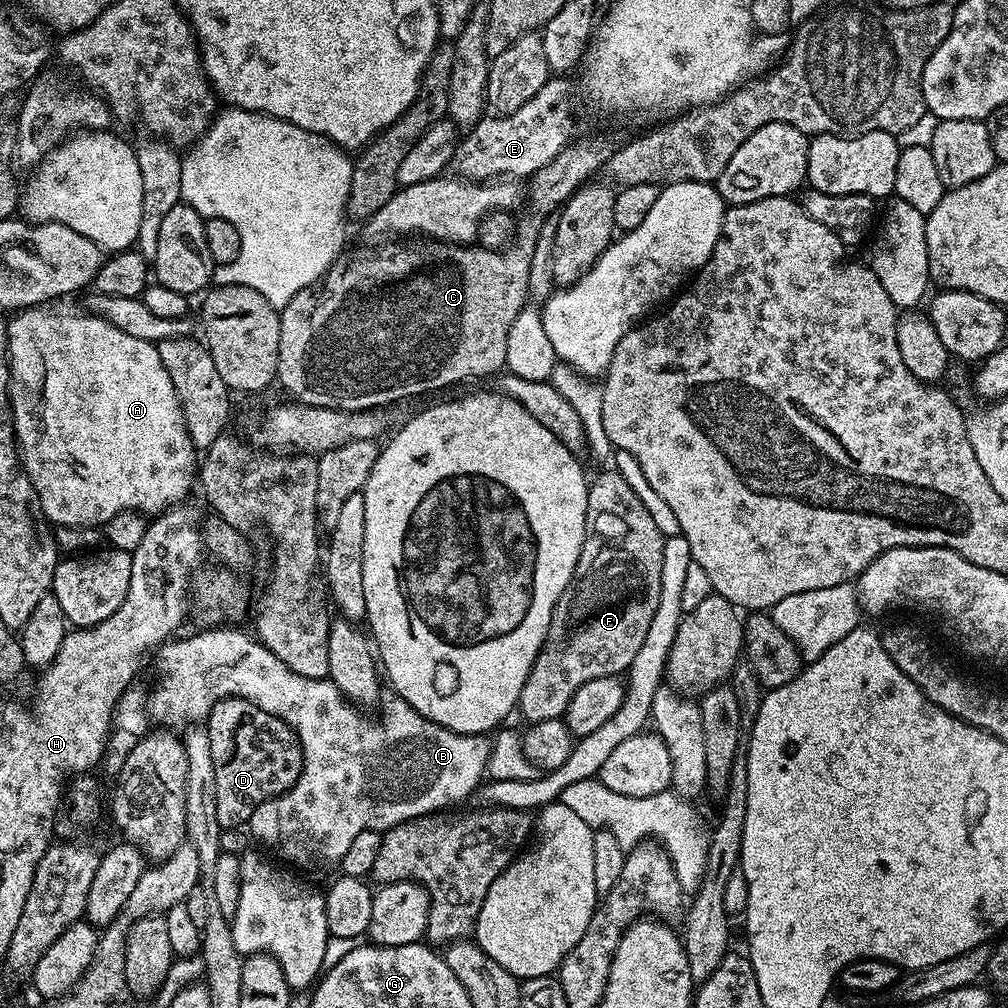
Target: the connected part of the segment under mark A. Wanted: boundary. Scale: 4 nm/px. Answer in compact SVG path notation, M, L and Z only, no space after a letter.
M61 298L51 302L37 304L35 308L26 308L17 311L15 315L8 320L8 365L10 366L10 398L12 399L12 413L14 414L14 430L16 431L16 445L20 447L20 462L24 465L24 473L30 478L30 482L36 491L36 497L40 503L40 511L45 521L51 522L53 525L63 526L66 528L90 528L93 526L102 526L110 518L114 518L114 514L122 514L123 512L142 512L145 514L163 514L169 508L187 501L188 491L194 488L198 480L198 449L192 444L192 439L188 437L188 431L184 425L184 415L180 409L180 399L174 390L174 382L170 382L170 374L166 374L166 366L162 366L162 358L158 358L158 350L156 344L150 340L142 338L133 338L131 334L122 334L122 330L118 330L118 326L114 326L110 322L106 322L100 316L94 316L91 312L81 311L81 316L76 316L76 308L72 305L73 301L68 298Z

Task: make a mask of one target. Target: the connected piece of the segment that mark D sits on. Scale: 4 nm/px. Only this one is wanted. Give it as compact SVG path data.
M228 696L212 707L206 718L206 727L210 738L210 758L214 758L214 802L218 802L218 822L221 829L247 825L258 805L271 796L290 791L298 782L304 765L300 739L291 726L274 714L258 710L258 706L240 696Z

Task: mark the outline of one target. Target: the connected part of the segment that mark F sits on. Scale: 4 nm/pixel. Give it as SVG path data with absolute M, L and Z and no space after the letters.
M609 470L589 483L588 536L584 540L572 581L566 586L552 612L552 629L548 632L548 639L544 641L544 649L538 654L522 686L518 712L525 716L528 724L561 719L576 691L586 686L586 682L594 678L627 673L634 662L634 656L645 641L654 612L658 609L665 539L654 524L650 510L646 510L646 506L642 504L642 498L634 494L630 482L626 482L620 472Z

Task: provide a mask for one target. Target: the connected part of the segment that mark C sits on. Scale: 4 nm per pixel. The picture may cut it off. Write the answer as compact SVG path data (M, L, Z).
M584 136L581 138L573 139L572 143L568 145L567 148L563 148L558 154L558 158L554 158L554 162L546 162L546 166L542 166L542 170L538 170L530 178L530 183L532 185L527 185L526 188L526 204L527 207L532 207L532 213L529 216L519 217L518 223L516 225L516 233L514 237L514 243L511 246L504 248L499 251L492 251L488 248L481 246L465 246L462 244L450 244L447 242L416 242L420 244L408 244L412 242L380 242L377 248L364 248L361 252L356 252L353 256L345 255L343 258L336 261L331 268L328 269L327 274L323 278L316 281L316 283L309 286L309 288L303 288L298 290L298 294L294 294L294 298L290 298L290 302L286 302L284 308L279 309L280 314L280 333L278 334L278 370L276 371L276 380L278 384L281 384L286 391L289 392L291 399L293 401L299 402L301 404L309 404L315 408L341 408L344 412L365 412L367 408L384 408L392 404L395 400L408 400L411 396L420 396L423 392L436 392L439 388L448 388L451 384L460 384L463 380L480 380L483 376L489 376L489 378L495 377L497 374L503 373L506 368L507 356L507 338L510 335L510 328L514 324L515 318L518 317L519 312L524 308L525 305L529 303L530 293L528 287L530 286L530 262L534 258L534 250L541 243L540 241L540 227L544 224L544 216L551 217L553 213L557 211L563 204L567 202L571 196L573 196L579 188L585 187L593 179L592 176L595 172L599 173L603 169L605 162L612 157L613 152L616 151L618 147L617 141L612 141L608 136Z

